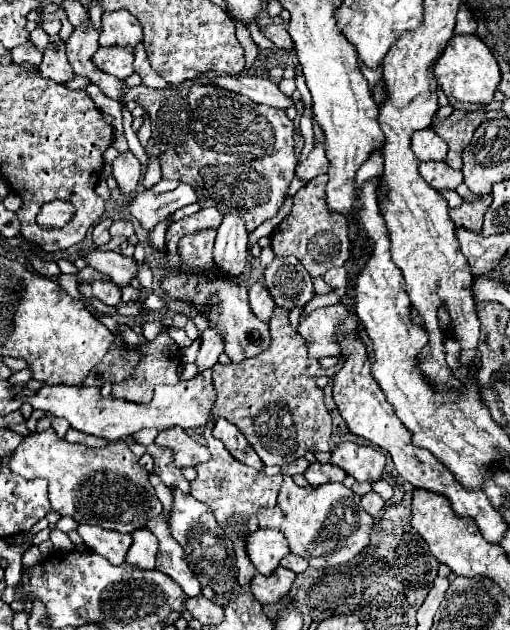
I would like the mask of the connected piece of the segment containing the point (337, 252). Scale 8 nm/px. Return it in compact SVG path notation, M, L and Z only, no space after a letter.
M319 175L311 179L305 187L295 193L293 211L277 225L271 235L271 247L277 257L295 255L301 265L309 271L311 277L325 275L331 267L343 267L345 261L351 257L351 241L349 241L349 227L343 215L335 215L327 211L325 205L325 185L327 175Z

